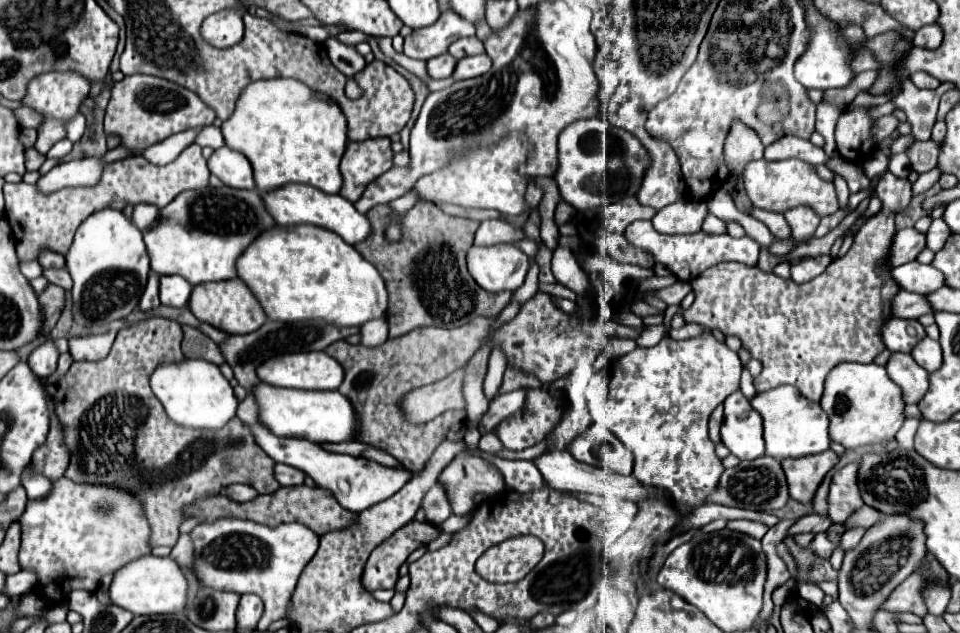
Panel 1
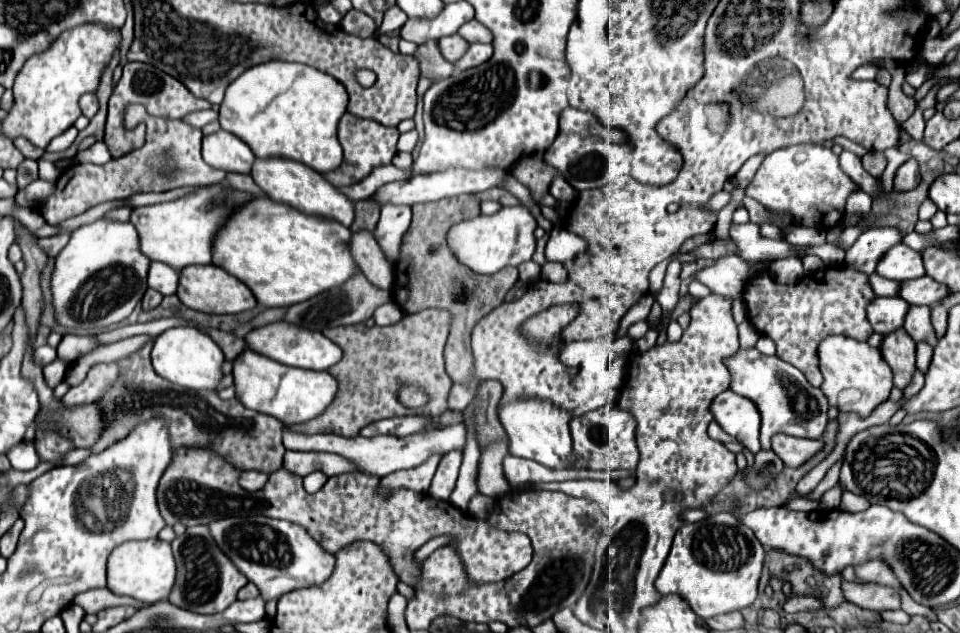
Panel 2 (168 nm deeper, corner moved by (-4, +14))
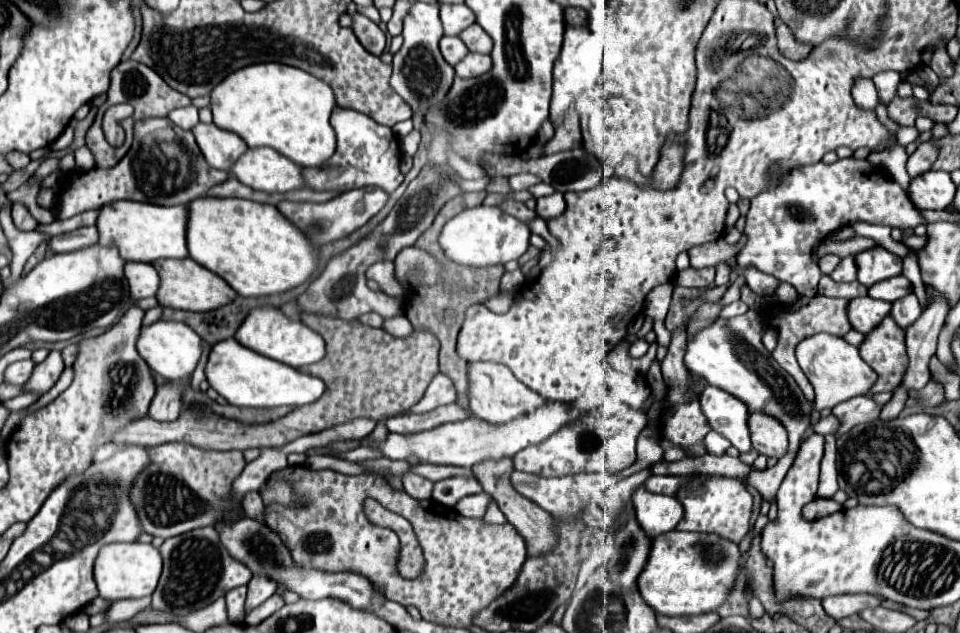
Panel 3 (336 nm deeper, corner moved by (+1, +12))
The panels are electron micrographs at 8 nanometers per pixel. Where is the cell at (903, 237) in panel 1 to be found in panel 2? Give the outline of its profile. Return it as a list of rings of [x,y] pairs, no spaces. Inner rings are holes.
[[[877,227],[865,231],[855,245],[847,251],[845,263],[855,265],[855,269],[863,269],[863,273],[871,275],[881,261],[881,257],[903,241],[903,233],[897,227]]]

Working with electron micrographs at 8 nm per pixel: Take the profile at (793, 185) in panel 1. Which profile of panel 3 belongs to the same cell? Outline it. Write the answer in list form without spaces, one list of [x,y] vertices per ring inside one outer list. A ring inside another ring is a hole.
[[[854,157],[838,159],[832,165],[820,161],[800,167],[798,171],[790,171],[790,175],[786,175],[778,187],[762,191],[762,195],[756,195],[750,201],[744,227],[746,245],[736,257],[738,267],[754,267],[794,285],[798,295],[814,297],[822,273],[810,259],[812,247],[836,229],[856,221],[898,229],[916,229],[918,225],[928,225],[922,213],[914,209],[898,181],[882,167]]]

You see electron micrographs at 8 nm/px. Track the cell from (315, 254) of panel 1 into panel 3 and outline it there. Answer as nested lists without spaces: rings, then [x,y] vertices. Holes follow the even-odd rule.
[[[200,197],[188,203],[188,255],[222,277],[242,297],[284,293],[310,279],[316,269],[316,249],[274,207],[234,197]]]

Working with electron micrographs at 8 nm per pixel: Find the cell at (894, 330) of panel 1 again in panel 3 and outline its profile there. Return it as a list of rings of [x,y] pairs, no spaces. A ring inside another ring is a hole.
[[[856,297],[848,303],[846,313],[852,329],[866,335],[874,327],[878,327],[878,323],[890,313],[890,307],[890,303],[882,303],[870,297]]]

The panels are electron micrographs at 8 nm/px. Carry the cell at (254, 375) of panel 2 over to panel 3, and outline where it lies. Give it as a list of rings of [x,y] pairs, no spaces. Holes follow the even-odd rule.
[[[224,339],[212,345],[204,373],[210,387],[216,389],[230,405],[238,407],[300,407],[314,403],[326,391],[326,383],[322,379],[304,375],[284,363],[258,355],[256,351],[240,345],[236,339]]]

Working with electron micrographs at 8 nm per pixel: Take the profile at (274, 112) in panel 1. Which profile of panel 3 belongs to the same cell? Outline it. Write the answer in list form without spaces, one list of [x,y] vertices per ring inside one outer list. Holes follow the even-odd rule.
[[[280,63],[248,65],[222,79],[210,97],[214,123],[238,133],[248,147],[272,147],[300,167],[320,167],[336,151],[336,133],[330,125],[334,93],[302,69]]]

